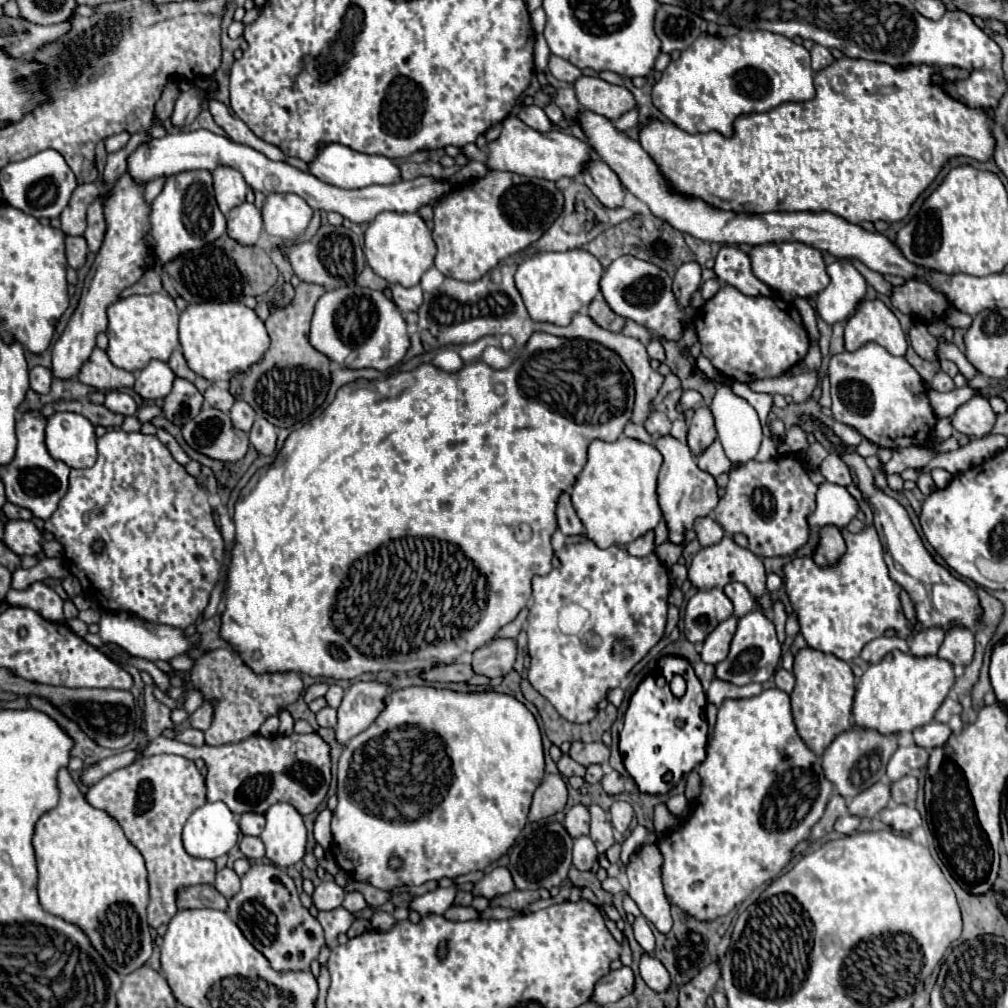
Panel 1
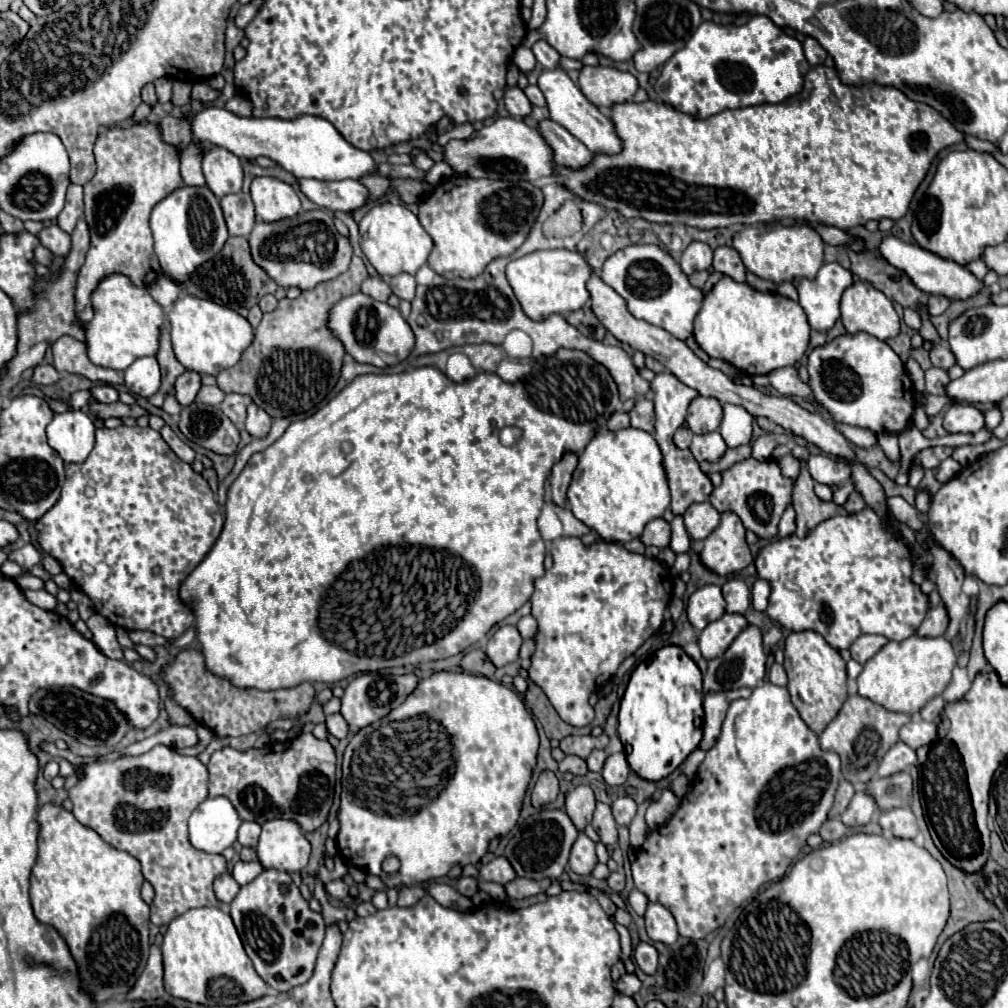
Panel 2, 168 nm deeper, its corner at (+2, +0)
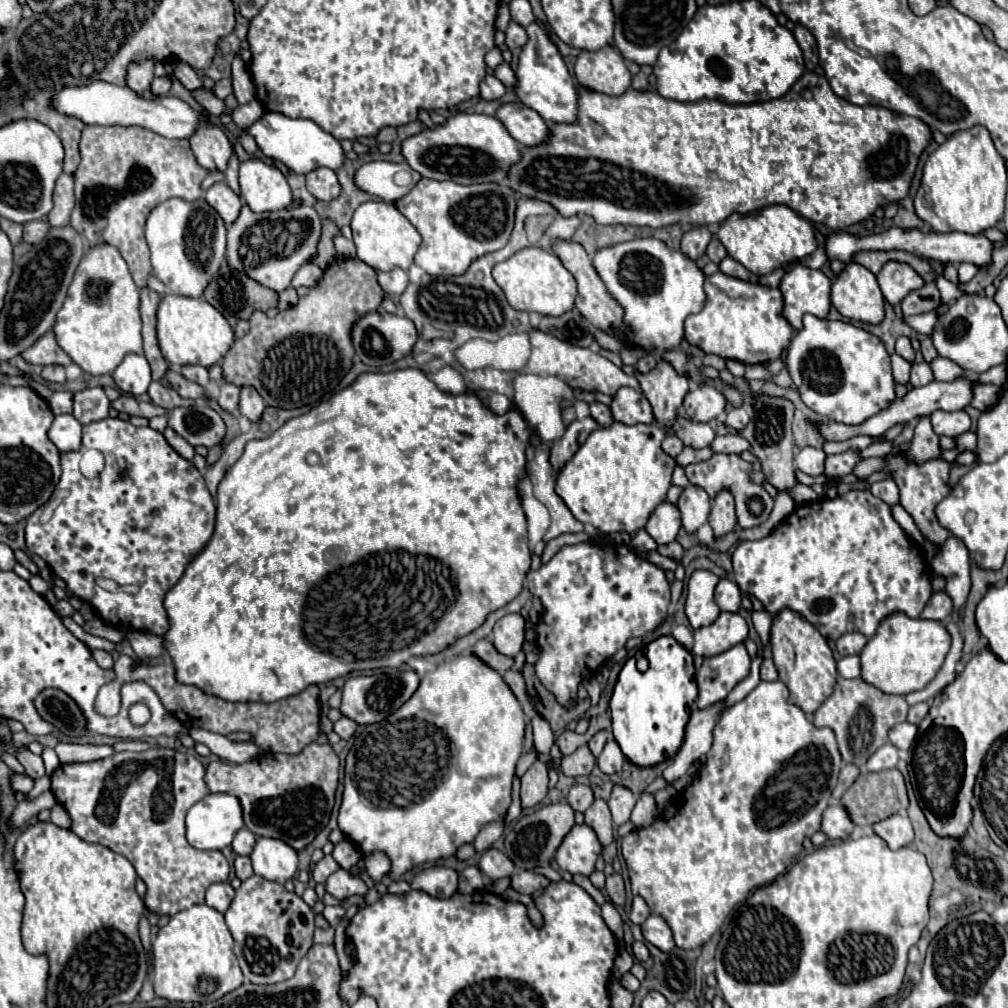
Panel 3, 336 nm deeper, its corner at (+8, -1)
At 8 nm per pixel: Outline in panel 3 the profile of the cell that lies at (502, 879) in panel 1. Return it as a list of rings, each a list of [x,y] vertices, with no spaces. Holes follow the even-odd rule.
[[[488,848],[480,860],[478,860],[478,868],[492,880],[498,880],[498,878],[504,878],[504,876],[512,876],[514,874],[514,864],[512,860],[496,850],[496,848]]]

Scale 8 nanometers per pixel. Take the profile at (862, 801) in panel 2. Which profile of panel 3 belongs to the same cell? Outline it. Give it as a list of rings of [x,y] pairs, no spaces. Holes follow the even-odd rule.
[[[832,804],[826,808],[826,812],[822,814],[822,826],[820,826],[822,834],[826,834],[830,840],[836,840],[836,838],[844,840],[852,830],[854,830],[854,824],[850,816],[846,816],[846,808],[842,808],[842,804]]]

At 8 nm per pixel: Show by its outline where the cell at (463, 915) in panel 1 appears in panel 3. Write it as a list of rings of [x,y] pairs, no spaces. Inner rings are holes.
[[[444,866],[424,868],[412,878],[410,886],[412,890],[422,890],[430,896],[452,896],[458,890],[458,872]]]

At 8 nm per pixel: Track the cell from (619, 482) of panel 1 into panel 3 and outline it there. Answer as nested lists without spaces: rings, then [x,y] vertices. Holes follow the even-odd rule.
[[[612,422],[610,426],[600,426],[588,436],[588,440],[578,448],[578,452],[560,468],[556,476],[556,494],[566,502],[576,520],[592,524],[600,532],[630,534],[644,528],[654,508],[666,500],[666,492],[672,486],[672,472],[676,460],[662,450],[664,436],[666,432],[662,428],[648,424],[628,426],[622,422]]]

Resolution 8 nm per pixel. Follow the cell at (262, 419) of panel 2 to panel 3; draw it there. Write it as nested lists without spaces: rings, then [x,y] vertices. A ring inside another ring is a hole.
[[[242,386],[242,392],[240,392],[240,412],[244,416],[248,416],[252,422],[260,420],[264,408],[266,408],[266,402],[262,400],[262,396],[252,388],[252,386]]]

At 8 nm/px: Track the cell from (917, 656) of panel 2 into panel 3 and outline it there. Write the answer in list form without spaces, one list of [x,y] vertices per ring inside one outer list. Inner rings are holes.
[[[904,612],[888,614],[876,634],[868,638],[866,646],[860,652],[862,660],[862,678],[868,684],[874,684],[882,692],[906,696],[908,692],[922,690],[938,674],[944,658],[950,650],[950,632],[938,620],[910,618]]]

